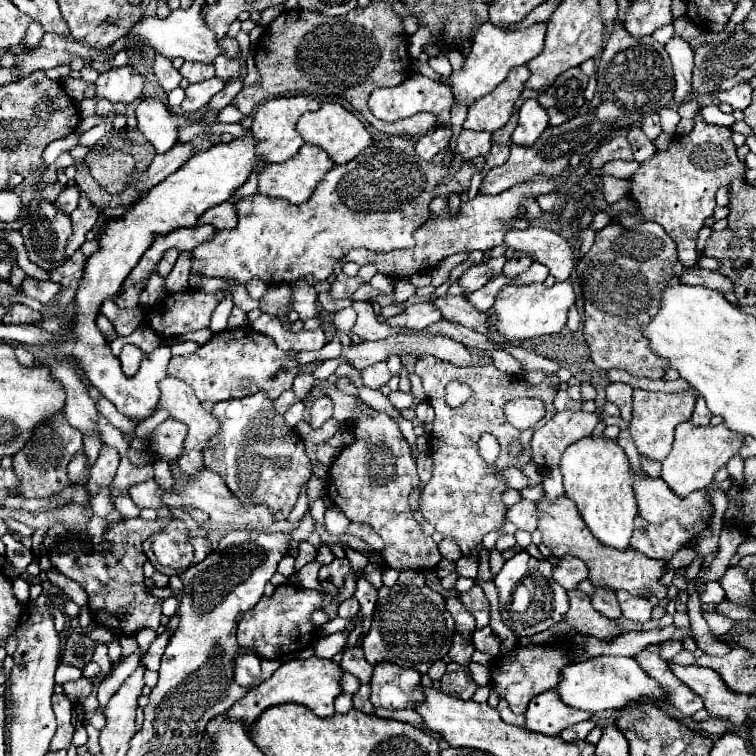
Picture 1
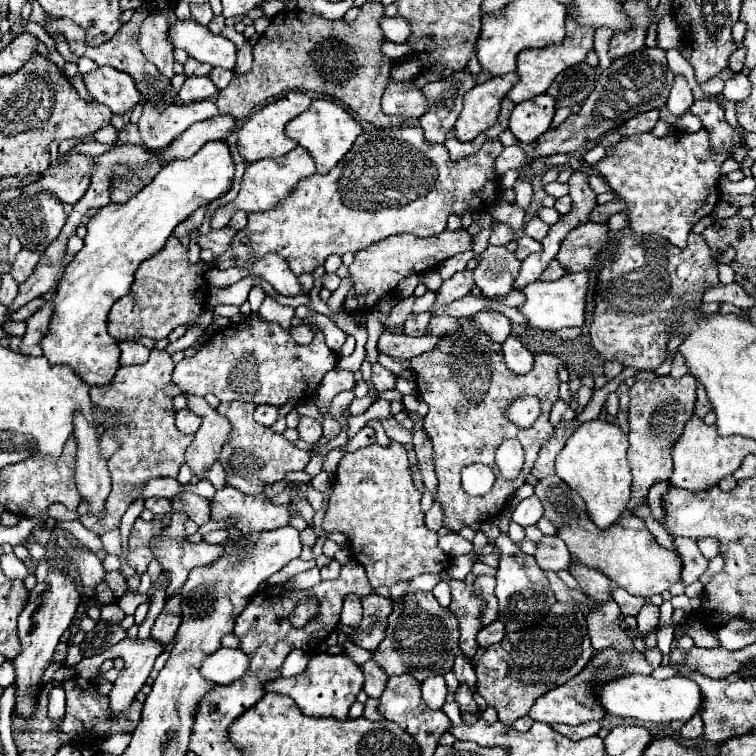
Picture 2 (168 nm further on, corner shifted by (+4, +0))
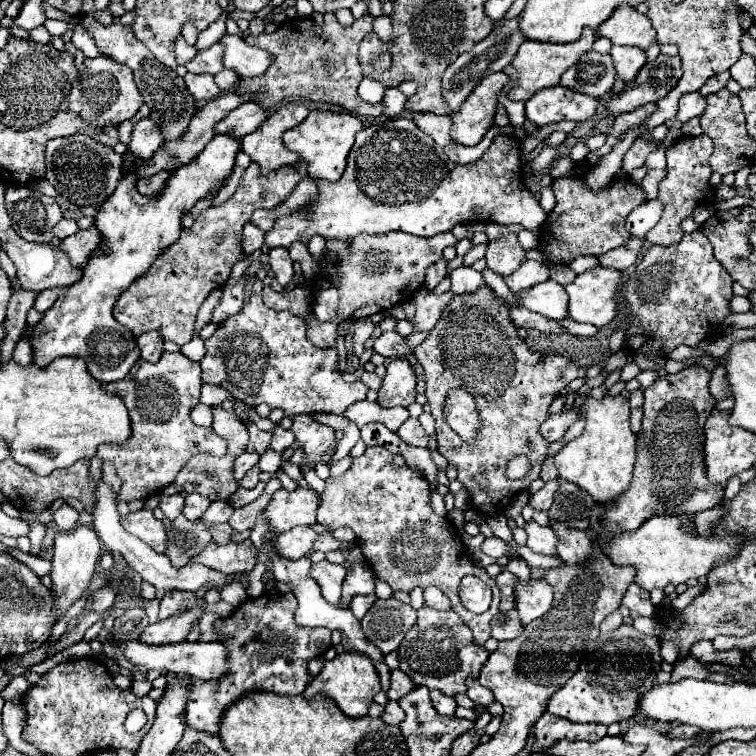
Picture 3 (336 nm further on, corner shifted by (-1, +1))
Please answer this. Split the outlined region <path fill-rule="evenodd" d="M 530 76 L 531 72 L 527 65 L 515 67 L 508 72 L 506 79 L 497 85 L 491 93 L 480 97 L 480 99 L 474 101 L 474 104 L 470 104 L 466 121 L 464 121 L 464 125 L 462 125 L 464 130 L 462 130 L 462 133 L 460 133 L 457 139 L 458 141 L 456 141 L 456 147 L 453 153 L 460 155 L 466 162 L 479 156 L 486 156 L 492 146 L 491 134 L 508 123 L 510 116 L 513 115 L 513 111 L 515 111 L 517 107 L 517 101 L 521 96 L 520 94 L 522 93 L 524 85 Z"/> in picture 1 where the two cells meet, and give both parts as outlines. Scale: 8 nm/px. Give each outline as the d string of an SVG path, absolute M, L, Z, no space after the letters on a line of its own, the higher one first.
M527 65L515 67L502 83L468 107L464 130L494 133L504 127L517 107L520 94L531 76Z
M462 130L457 140L453 153L460 155L466 162L479 156L486 156L492 146L491 133L486 131Z

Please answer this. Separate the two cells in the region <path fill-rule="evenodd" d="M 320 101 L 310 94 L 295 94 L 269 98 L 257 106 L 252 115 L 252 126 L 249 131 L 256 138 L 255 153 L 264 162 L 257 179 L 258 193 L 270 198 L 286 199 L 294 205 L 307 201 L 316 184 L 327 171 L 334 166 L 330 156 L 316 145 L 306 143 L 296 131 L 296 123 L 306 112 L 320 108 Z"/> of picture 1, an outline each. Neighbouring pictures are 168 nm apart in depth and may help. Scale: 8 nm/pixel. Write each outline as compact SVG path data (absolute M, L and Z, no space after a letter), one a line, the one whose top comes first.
M295 94L269 98L265 103L257 106L252 115L252 126L249 131L256 138L255 153L264 164L284 163L294 157L305 143L300 133L296 131L296 123L306 112L320 108L320 101L310 94Z
M305 142L298 153L284 163L264 164L261 167L261 170L258 171L260 176L257 179L257 194L270 198L286 199L294 205L299 205L307 201L316 184L323 179L332 167L335 167L334 162L330 160L330 156L321 147Z

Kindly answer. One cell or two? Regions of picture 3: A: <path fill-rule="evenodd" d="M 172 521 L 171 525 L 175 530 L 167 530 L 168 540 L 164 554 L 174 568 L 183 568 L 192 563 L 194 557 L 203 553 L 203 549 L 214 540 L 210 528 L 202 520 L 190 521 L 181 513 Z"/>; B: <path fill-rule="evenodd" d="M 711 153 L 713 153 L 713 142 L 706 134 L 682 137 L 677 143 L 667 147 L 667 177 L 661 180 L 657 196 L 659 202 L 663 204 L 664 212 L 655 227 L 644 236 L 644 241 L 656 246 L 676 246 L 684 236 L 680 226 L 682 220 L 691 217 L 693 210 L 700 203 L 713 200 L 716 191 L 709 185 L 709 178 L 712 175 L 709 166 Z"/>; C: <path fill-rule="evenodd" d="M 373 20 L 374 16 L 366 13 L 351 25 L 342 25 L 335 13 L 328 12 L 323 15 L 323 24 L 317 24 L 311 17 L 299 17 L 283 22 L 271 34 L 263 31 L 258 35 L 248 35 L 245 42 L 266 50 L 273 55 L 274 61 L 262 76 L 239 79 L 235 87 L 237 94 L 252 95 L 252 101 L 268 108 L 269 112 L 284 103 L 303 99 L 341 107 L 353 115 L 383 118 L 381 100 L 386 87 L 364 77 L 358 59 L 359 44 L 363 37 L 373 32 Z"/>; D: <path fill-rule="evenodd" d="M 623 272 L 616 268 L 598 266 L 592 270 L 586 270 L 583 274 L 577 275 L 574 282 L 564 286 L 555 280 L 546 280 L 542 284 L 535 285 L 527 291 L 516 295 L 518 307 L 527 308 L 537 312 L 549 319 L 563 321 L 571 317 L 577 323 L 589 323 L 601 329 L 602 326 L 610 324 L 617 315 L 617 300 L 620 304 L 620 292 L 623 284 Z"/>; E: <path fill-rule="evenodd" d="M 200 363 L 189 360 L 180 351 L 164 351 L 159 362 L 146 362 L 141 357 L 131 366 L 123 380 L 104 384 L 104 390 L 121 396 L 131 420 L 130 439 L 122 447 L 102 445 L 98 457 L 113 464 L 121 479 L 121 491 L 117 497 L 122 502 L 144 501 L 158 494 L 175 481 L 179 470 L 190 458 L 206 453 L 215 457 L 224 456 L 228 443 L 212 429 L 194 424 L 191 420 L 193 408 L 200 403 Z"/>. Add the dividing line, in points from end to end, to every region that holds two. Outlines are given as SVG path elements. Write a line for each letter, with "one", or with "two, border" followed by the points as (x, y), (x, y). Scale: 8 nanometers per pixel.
A: one
B: one
C: two, border (364, 77), (358, 84), (358, 95), (369, 103), (380, 102)
D: two, border (564, 287), (567, 295), (568, 316)
E: one

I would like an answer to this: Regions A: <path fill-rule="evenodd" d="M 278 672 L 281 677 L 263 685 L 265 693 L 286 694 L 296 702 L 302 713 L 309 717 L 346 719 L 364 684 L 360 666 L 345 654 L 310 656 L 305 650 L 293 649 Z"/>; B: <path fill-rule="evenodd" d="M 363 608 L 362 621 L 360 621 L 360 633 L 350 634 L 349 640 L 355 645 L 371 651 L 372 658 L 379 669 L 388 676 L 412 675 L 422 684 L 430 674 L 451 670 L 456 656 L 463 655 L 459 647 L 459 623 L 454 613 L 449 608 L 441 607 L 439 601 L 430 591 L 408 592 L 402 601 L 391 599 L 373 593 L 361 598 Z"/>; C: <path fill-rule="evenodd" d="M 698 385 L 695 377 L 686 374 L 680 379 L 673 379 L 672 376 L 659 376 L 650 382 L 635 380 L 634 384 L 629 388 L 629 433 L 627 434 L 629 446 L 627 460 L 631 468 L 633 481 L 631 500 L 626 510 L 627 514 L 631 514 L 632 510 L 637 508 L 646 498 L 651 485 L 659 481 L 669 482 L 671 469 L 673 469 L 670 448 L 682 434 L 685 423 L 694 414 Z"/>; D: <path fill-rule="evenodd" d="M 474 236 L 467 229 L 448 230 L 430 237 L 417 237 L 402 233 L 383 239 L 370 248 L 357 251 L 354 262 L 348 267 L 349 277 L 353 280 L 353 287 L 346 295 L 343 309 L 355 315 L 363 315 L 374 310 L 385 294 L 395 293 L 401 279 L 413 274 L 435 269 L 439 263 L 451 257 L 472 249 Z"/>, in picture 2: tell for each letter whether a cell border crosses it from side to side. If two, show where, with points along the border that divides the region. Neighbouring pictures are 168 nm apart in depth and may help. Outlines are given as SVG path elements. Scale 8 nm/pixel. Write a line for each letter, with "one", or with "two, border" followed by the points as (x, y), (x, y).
A: two, border (309, 655), (302, 672), (289, 677), (281, 677)
B: two, border (392, 603), (386, 618), (384, 635), (371, 652)
C: one
D: one

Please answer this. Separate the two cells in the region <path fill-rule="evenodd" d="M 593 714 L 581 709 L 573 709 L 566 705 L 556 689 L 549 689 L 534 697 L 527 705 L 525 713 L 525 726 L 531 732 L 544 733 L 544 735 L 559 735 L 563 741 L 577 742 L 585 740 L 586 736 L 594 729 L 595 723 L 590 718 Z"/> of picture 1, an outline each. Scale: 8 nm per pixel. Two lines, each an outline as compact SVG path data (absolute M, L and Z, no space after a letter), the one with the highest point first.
M549 689L534 697L527 705L525 726L531 732L559 735L566 727L590 720L593 714L566 705L556 689Z
M592 720L582 721L580 723L576 723L571 727L566 727L560 733L560 737L562 737L563 741L567 742L577 742L581 740L585 740L586 736L594 729L595 723Z

